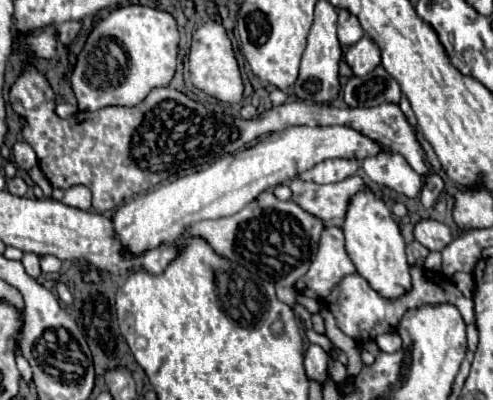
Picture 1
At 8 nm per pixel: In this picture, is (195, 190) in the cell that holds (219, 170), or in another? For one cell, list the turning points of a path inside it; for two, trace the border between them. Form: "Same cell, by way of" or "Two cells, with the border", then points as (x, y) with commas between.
Same cell, by way of (209, 185)

